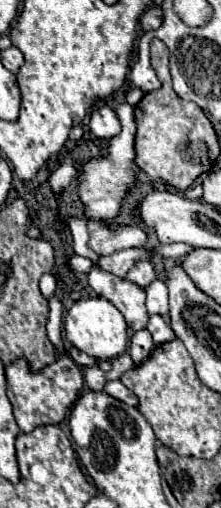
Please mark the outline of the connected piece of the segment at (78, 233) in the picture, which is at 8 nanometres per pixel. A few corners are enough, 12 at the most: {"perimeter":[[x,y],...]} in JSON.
{"perimeter":[[69,216],[74,253],[97,263],[87,220]]}

